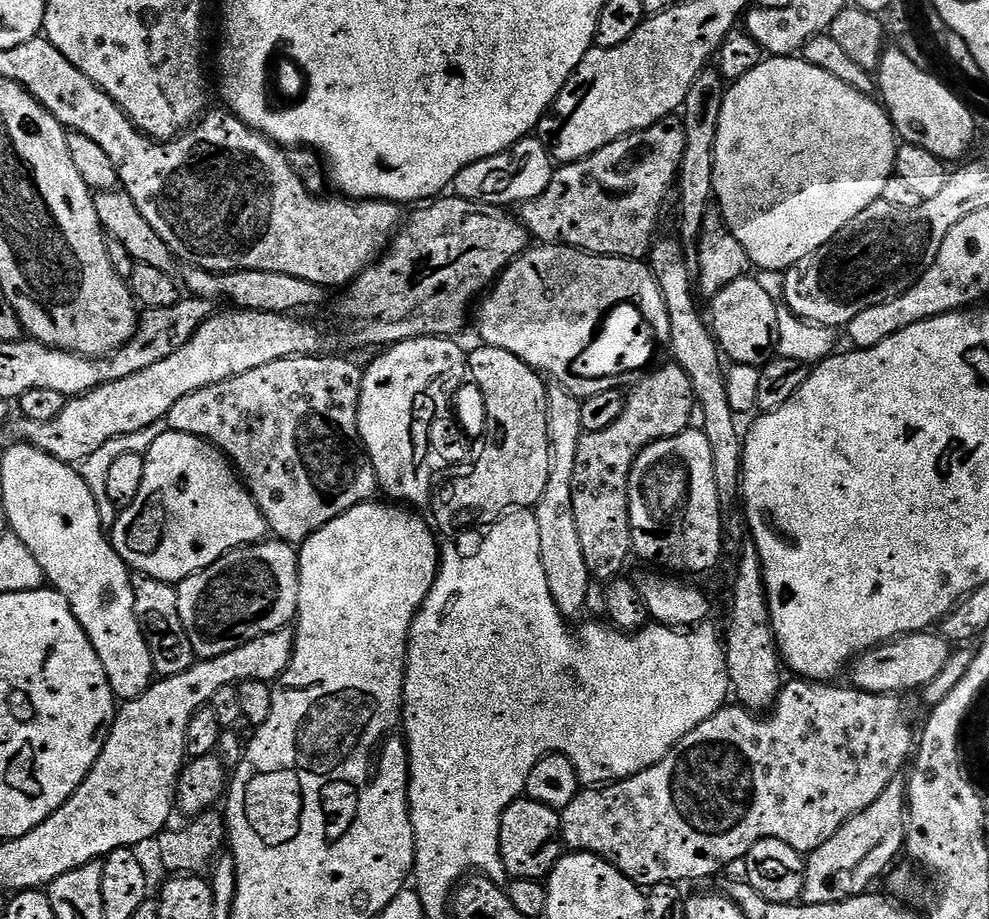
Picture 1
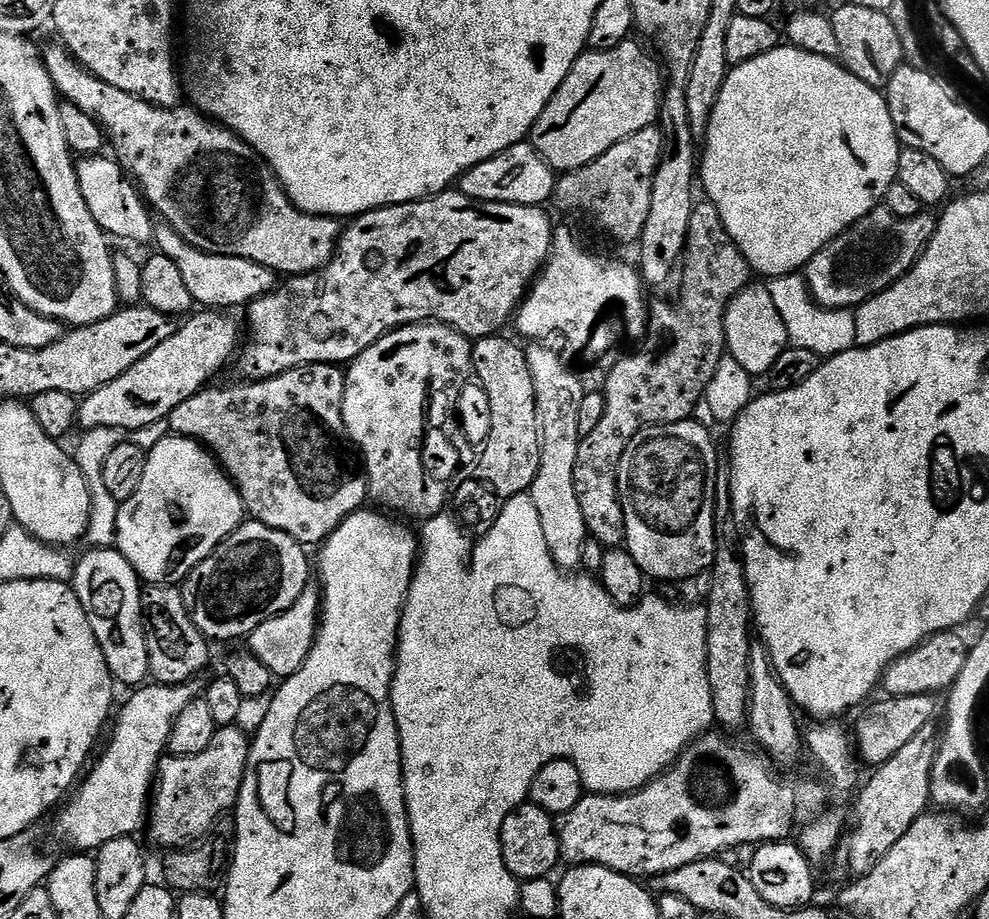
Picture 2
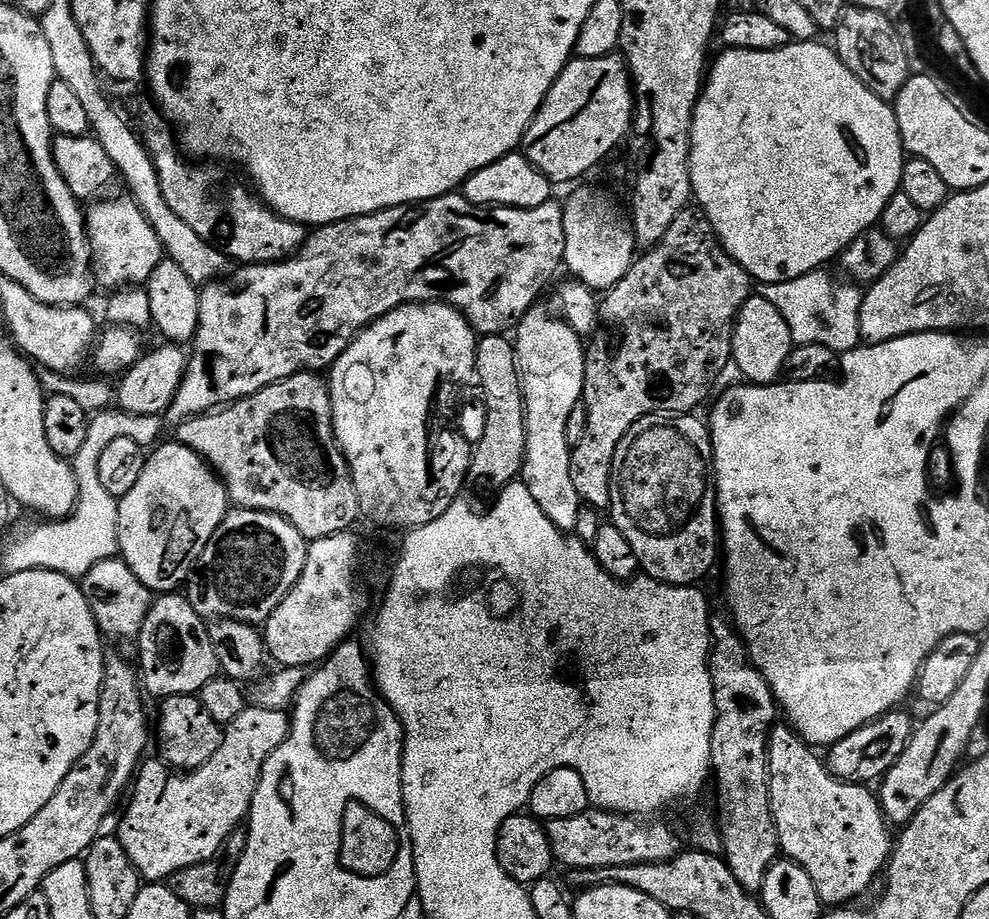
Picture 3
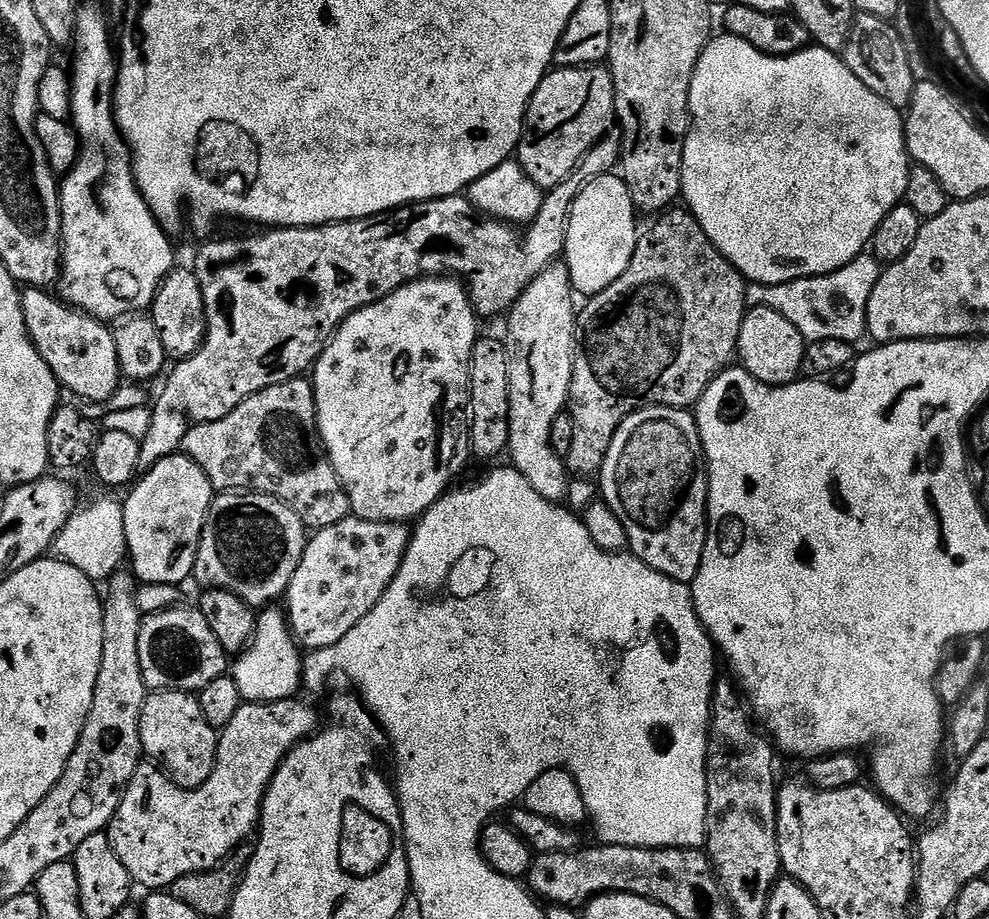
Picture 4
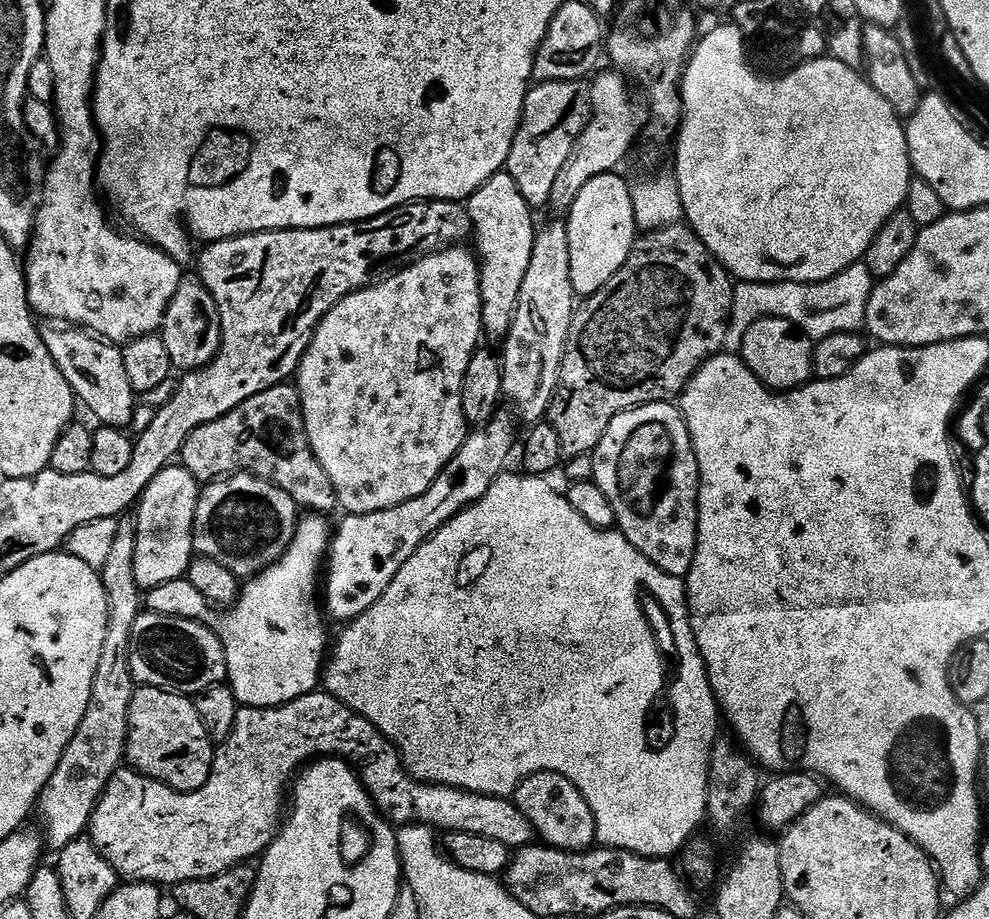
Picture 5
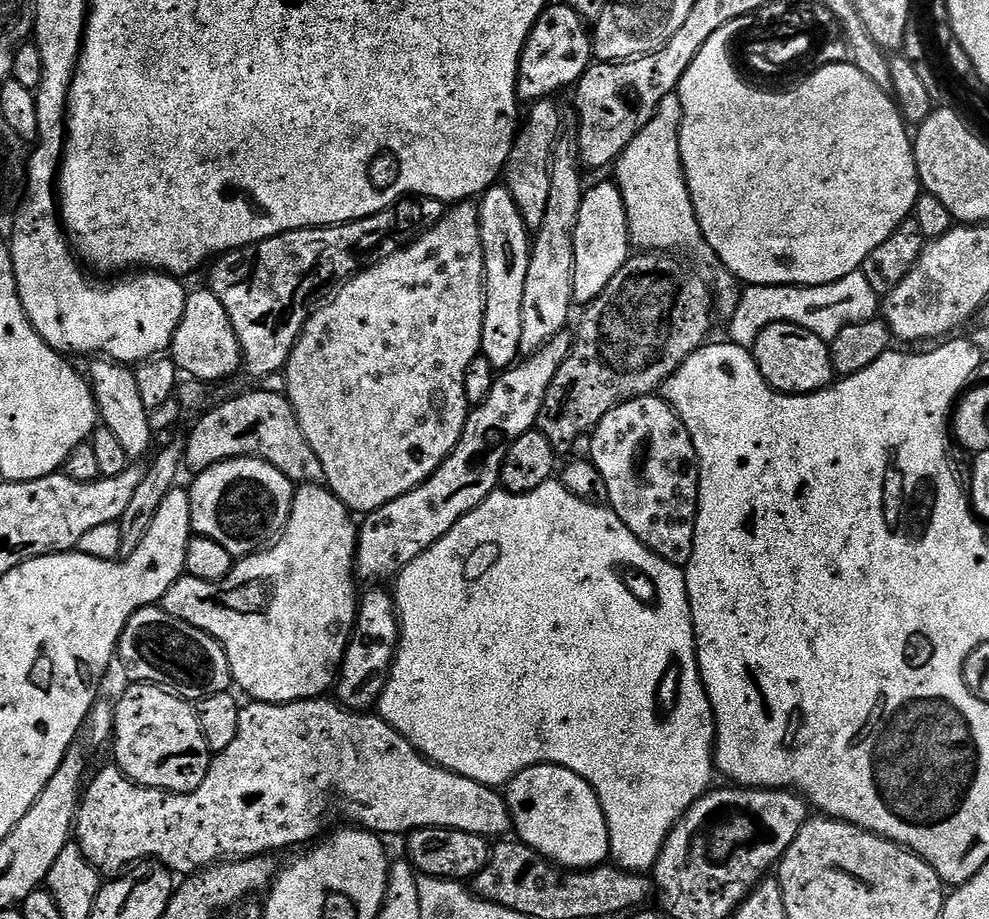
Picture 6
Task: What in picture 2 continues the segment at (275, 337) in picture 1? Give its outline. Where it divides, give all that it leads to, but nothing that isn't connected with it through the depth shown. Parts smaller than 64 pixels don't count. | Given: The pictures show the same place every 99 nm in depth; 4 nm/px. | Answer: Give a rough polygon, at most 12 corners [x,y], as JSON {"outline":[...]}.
{"outline":[[200,310],[80,400],[84,430],[167,419],[237,355],[231,315]]}

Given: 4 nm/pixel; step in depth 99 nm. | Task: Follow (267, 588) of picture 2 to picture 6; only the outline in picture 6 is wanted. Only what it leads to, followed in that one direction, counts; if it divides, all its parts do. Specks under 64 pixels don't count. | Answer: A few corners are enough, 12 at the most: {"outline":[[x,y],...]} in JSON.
{"outline":[[239,456],[195,473],[195,535],[234,558],[283,532],[296,488]]}

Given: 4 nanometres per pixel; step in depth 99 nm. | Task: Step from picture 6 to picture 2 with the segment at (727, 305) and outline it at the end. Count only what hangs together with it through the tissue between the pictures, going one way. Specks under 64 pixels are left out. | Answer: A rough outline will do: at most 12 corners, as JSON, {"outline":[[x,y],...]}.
{"outline":[[803,275],[766,284],[791,347],[821,358],[857,347],[856,313],[824,308]]}

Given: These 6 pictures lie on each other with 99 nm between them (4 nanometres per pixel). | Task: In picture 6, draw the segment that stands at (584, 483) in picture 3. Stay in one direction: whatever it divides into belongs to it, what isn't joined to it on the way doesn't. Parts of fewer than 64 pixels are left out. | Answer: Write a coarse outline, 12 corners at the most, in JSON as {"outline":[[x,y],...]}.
{"outline":[[641,251],[574,328],[536,428],[557,450],[709,343],[714,292]]}

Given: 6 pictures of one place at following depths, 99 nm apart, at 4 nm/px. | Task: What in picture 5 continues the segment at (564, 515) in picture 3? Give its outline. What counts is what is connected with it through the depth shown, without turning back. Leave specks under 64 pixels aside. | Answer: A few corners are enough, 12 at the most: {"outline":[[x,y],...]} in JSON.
{"outline":[[568,225],[537,231],[502,341],[504,396],[539,424],[578,297]]}

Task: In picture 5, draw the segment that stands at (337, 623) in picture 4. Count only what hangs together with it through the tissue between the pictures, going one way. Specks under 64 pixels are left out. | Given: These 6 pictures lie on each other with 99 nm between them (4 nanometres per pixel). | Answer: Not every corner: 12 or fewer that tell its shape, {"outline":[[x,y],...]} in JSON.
{"outline":[[513,413],[469,431],[426,494],[345,515],[322,604],[351,622],[459,512],[516,442]]}

